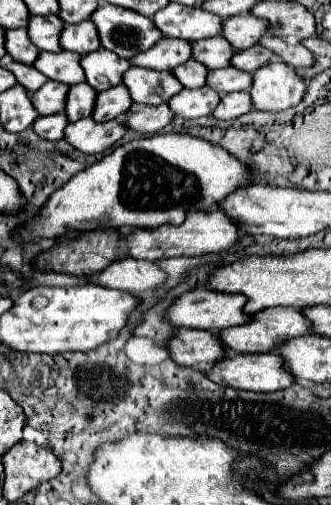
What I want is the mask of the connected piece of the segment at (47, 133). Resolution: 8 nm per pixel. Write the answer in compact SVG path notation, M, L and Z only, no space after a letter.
M54 113L48 117L38 117L32 127L42 139L58 141L58 139L64 139L66 125L68 125L68 119L64 119L64 113Z

